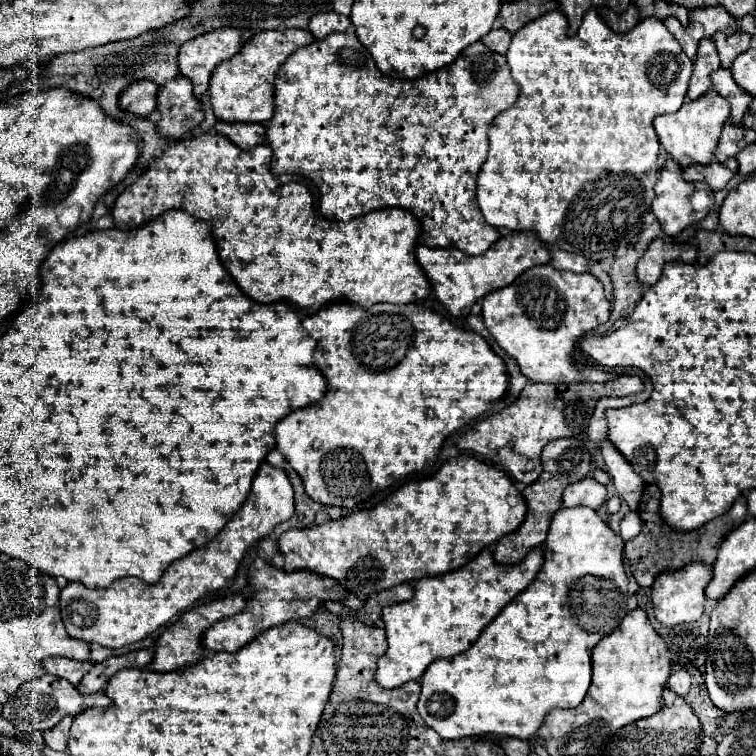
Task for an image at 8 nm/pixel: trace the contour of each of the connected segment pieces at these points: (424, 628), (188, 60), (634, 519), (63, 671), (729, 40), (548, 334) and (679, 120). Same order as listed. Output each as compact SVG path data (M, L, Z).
M487 546L487 550L481 550L469 564L465 564L461 570L453 570L441 576L425 576L415 584L415 594L407 602L399 602L393 606L385 606L383 620L385 620L385 632L387 632L387 652L377 662L375 680L383 688L397 688L409 680L419 680L429 664L433 664L439 658L453 658L475 644L481 630L499 614L503 606L507 606L517 594L521 594L537 576L537 572L543 566L543 548L533 548L523 562L519 564L499 564L493 558L493 550Z
M225 28L203 34L201 38L193 38L193 42L185 42L177 56L177 66L181 76L187 76L193 84L195 98L201 98L209 88L209 78L215 66L231 56L235 56L245 44L243 32Z
M630 511L620 523L620 535L626 542L640 533L640 516L637 511Z
M47 658L45 662L45 672L65 678L69 682L73 682L75 686L81 682L81 678L95 666L95 662L87 660L87 662L77 662L77 660L69 660L69 658Z
M717 32L713 36L713 42L717 46L717 52L719 52L719 58L721 58L721 66L729 68L733 58L749 48L751 36L745 34L745 32L735 32L731 36L727 36L725 32Z
M549 264L533 266L513 284L489 292L481 306L487 330L517 360L523 376L531 382L577 384L609 380L607 372L579 364L573 356L577 340L611 316L611 302L603 292L603 284L593 274L557 270Z
M709 90L705 96L701 96L697 100L691 100L691 102L687 100L675 114L657 116L653 126L655 126L655 132L657 132L661 146L681 166L707 164L707 162L713 160L713 150L719 142L721 128L723 128L725 120L729 118L729 114L731 114L729 102L721 94Z

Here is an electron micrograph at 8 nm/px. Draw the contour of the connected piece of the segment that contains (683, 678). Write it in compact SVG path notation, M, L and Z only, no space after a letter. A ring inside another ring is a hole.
M677 670L677 672L673 672L673 674L669 676L667 686L673 688L679 696L685 696L685 694L689 692L689 680L691 680L691 676L689 676L687 670Z

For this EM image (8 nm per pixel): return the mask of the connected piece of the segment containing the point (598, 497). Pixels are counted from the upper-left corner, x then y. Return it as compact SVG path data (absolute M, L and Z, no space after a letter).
M587 476L577 484L569 484L563 490L563 506L575 508L575 506L587 506L593 510L599 510L607 500L607 490L603 484L599 484L595 478Z

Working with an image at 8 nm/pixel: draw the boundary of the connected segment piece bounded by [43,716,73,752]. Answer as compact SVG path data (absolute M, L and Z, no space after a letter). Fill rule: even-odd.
M69 716L69 718L63 718L57 726L53 726L51 730L45 730L45 732L43 732L43 738L45 738L45 742L47 742L49 748L61 750L61 752L67 750L67 738L69 738L71 722L73 722L71 716Z

